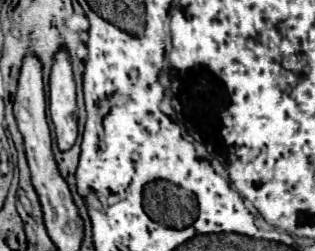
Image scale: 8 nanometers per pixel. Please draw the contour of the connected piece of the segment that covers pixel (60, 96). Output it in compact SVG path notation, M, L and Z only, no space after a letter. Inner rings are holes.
M66 50L56 54L52 66L48 108L50 118L54 122L58 148L70 150L78 136L78 116L76 116L76 86L72 76L72 64Z

